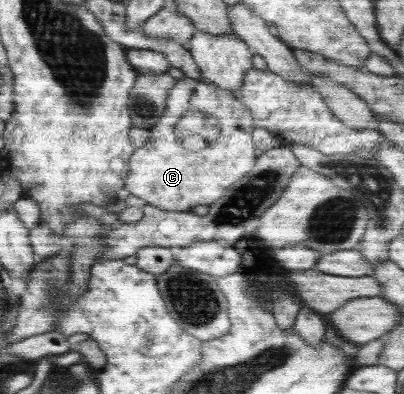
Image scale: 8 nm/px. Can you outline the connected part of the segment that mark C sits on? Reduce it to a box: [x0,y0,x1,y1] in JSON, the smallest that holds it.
[124,75,255,212]

